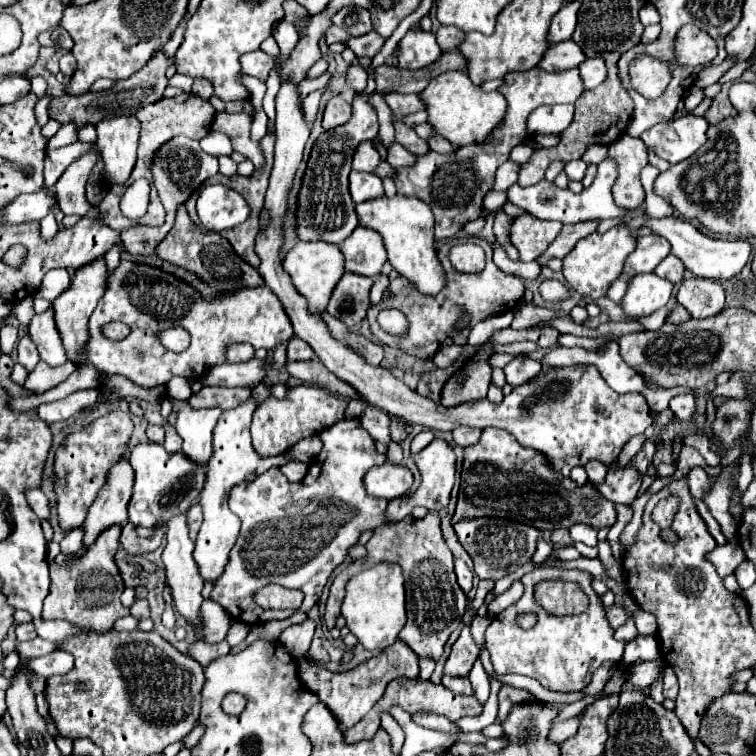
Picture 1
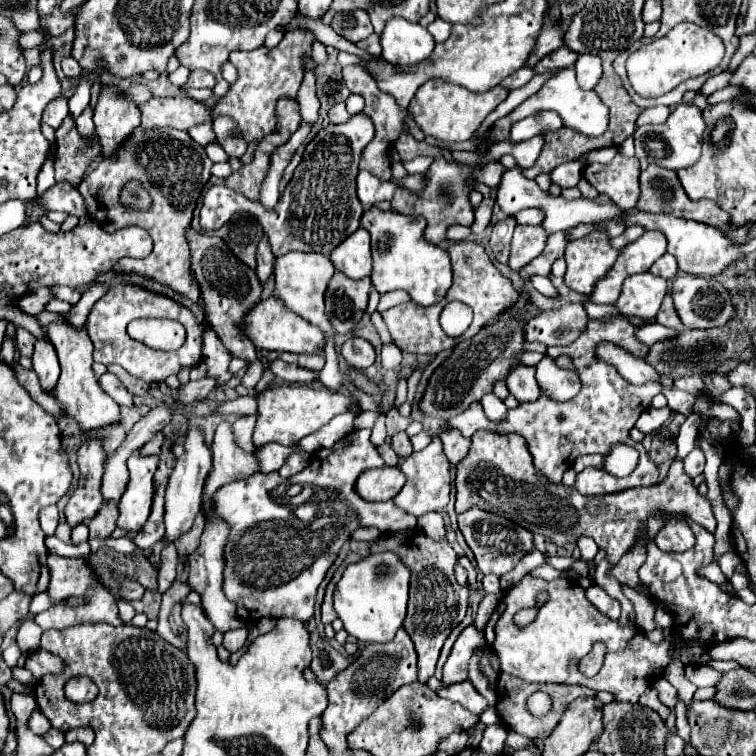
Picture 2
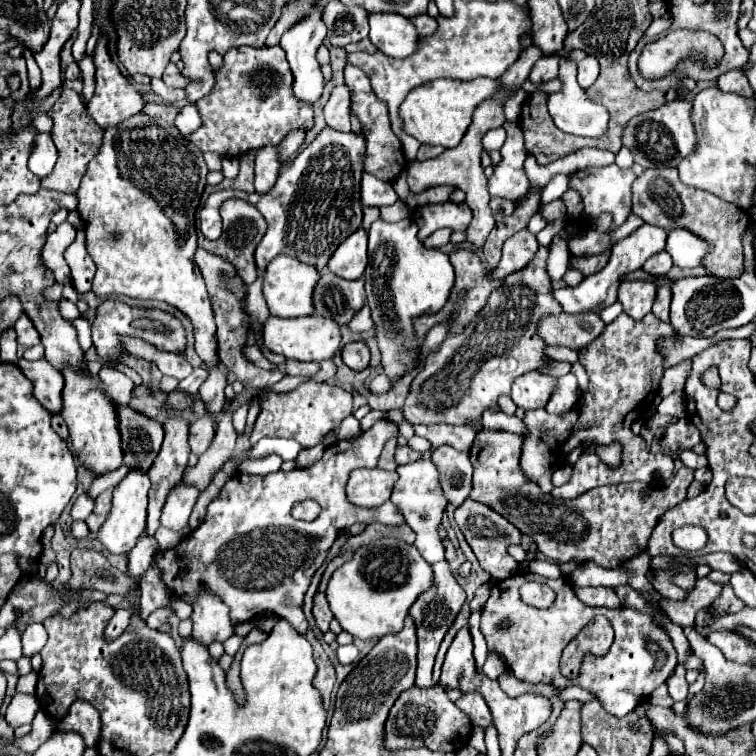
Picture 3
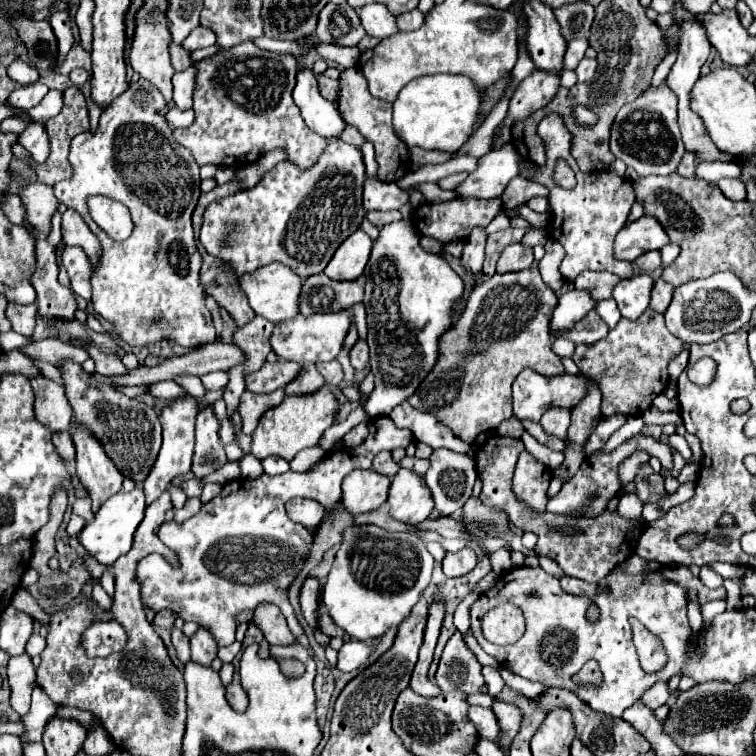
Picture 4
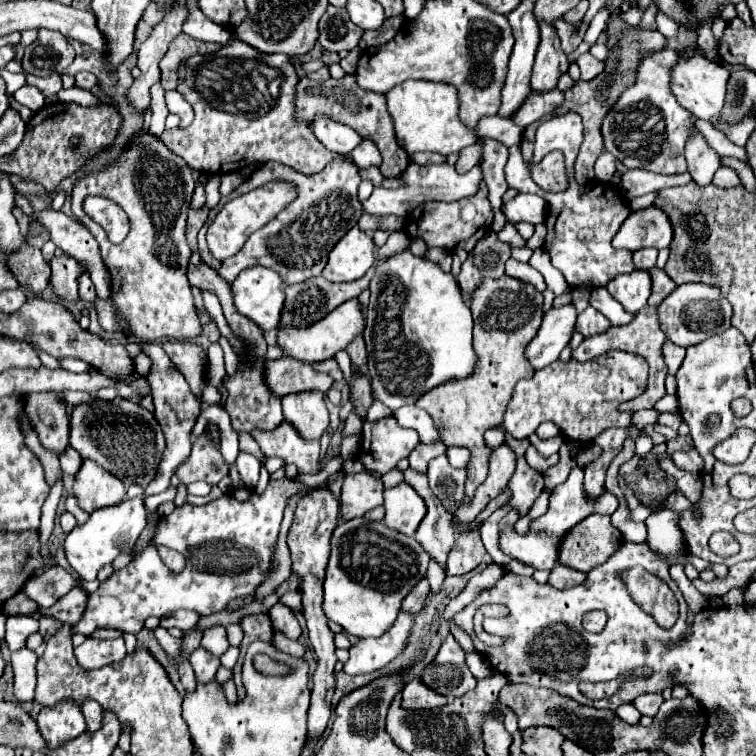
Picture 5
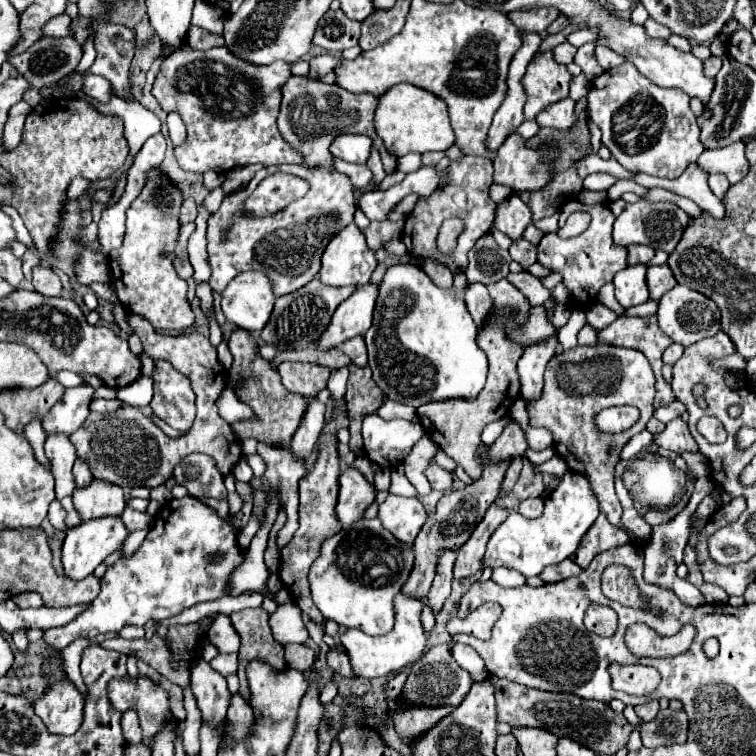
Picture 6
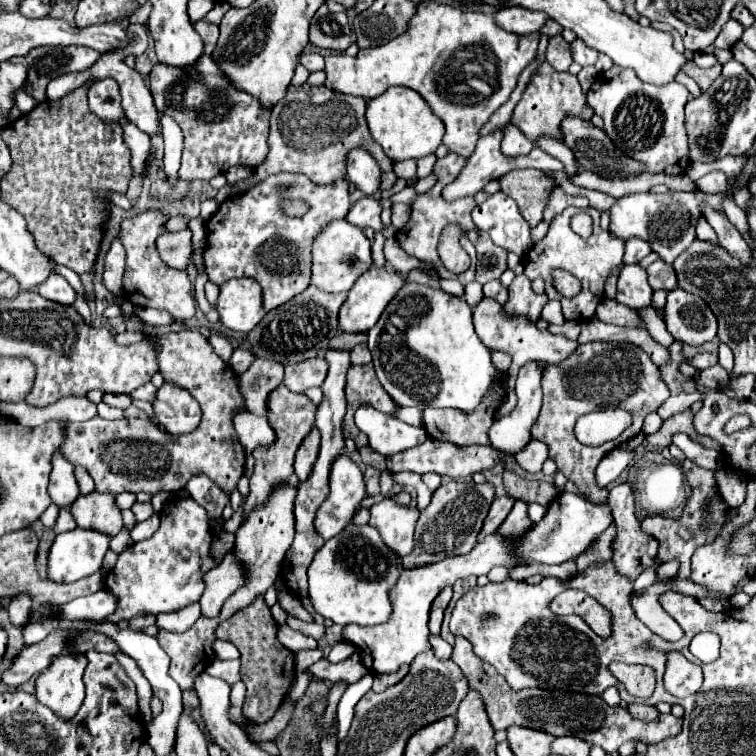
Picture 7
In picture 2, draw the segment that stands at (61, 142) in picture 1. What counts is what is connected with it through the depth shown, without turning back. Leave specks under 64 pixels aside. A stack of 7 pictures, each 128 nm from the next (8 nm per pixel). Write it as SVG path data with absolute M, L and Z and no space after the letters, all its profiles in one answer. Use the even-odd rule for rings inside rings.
M80 78L80 84L76 86L76 92L74 96L68 100L68 114L76 120L80 110L84 110L88 104L90 104L90 84L86 78Z

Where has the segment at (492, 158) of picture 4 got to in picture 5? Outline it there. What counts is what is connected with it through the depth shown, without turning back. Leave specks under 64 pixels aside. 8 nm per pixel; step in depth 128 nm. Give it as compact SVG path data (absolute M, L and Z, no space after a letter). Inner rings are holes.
M410 164L406 168L406 172L402 174L406 186L402 188L396 188L396 190L388 190L388 188L382 188L382 186L376 186L374 192L370 194L370 198L366 198L362 204L364 204L364 210L368 214L374 214L374 216L388 216L388 214L394 214L394 216L406 216L410 214L416 206L424 204L424 202L432 202L432 200L442 200L442 202L454 202L454 200L460 200L460 198L468 198L472 194L478 192L482 180L484 180L484 174L482 174L482 168L480 164L476 164L468 174L460 176L454 166L450 164L438 164L438 166L418 166L418 164Z

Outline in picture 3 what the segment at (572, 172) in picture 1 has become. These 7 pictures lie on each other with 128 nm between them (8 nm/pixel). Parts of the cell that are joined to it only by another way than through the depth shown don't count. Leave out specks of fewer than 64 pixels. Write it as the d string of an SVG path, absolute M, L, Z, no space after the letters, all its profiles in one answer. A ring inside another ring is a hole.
M556 174L542 190L542 204L548 204L556 198L560 198L568 190L568 176L566 174Z

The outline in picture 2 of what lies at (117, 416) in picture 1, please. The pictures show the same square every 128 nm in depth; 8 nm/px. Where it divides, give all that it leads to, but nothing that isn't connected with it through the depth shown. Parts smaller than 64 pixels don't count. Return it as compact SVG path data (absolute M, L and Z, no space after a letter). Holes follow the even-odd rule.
M86 440L76 450L78 454L78 466L80 466L80 478L78 486L74 488L68 504L66 504L66 522L70 526L88 522L92 516L96 516L102 494L100 494L100 478L104 474L104 460L106 452L102 448L100 440Z

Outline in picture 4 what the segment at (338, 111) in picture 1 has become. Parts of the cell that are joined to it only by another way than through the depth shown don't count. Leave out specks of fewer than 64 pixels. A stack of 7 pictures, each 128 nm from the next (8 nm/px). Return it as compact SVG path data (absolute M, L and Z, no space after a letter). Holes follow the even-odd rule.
M322 74L318 76L318 82L320 82L320 92L326 100L330 102L336 102L338 100L338 80L330 80L330 78L324 78ZM346 126L344 128L344 132L340 134L340 138L344 140L344 142L348 142L348 144L354 144L354 146L362 146L362 142L364 142L364 136L354 128L354 126Z

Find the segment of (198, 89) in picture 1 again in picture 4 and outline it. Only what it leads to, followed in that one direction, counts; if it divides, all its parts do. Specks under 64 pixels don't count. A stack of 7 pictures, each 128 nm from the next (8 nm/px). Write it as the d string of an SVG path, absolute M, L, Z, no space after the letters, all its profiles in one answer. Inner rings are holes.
M170 44L170 56L172 56L172 68L176 72L184 70L190 66L190 58L188 58L188 50L184 50L180 44Z

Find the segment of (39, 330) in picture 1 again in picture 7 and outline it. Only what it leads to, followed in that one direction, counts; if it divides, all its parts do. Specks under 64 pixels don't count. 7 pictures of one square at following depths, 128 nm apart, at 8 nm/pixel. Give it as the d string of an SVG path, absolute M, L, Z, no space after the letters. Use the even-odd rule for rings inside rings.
M60 450L54 452L54 458L52 458L52 474L50 474L48 494L50 494L52 502L58 504L60 508L72 506L72 502L80 496L76 478L74 478L74 466L68 460L64 460Z

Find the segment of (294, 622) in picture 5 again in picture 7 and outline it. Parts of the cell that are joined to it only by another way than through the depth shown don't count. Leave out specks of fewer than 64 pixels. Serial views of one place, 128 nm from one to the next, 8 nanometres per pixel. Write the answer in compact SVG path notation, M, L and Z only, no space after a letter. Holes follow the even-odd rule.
M280 626L278 630L278 640L292 652L298 652L298 650L304 650L304 648L316 648L318 642L310 636L304 636L302 632L298 630L292 630L290 626Z

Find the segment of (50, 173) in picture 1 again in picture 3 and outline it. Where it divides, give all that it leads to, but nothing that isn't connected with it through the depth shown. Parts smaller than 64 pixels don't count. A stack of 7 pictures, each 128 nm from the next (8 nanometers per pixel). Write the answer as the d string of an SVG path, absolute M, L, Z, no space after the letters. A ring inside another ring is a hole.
M86 56L78 66L80 66L80 70L82 70L82 82L84 82L82 96L84 96L84 102L88 104L90 98L92 98L92 94L94 94L94 72L96 72L96 68L94 68L90 56Z

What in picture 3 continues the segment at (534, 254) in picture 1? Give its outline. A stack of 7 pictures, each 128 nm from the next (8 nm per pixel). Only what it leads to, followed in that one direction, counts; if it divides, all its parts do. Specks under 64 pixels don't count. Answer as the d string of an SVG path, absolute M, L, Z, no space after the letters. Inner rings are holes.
M528 228L516 232L514 236L510 236L504 242L504 250L502 250L502 260L498 264L498 268L494 270L496 278L506 278L512 272L522 270L536 254L538 250L538 240L532 232L528 232Z

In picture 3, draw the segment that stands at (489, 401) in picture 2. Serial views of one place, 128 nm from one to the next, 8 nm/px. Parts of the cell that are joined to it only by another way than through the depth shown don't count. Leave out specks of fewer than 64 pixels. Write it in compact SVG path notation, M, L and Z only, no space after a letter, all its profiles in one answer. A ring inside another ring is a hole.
M488 408L488 412L484 412L482 424L484 424L486 428L494 428L494 430L496 430L496 428L500 428L500 430L512 430L512 432L516 432L516 434L522 434L522 432L524 432L522 420L504 414L500 408L498 408L498 410Z

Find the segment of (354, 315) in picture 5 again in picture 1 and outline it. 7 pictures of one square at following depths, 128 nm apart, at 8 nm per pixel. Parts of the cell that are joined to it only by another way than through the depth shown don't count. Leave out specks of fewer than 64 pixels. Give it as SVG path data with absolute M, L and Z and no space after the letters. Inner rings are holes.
M120 260L118 268L108 274L106 292L88 320L88 332L90 338L88 346L84 346L84 364L94 366L104 376L120 374L142 388L166 386L174 376L184 376L188 380L202 378L208 368L226 362L226 348L230 344L248 342L254 348L270 350L294 336L280 300L264 284L260 288L218 292L208 300L174 274L132 260ZM114 320L130 326L130 336L126 340L112 342L102 336L102 324ZM176 324L192 334L190 348L180 354L166 350L158 340L158 332Z

